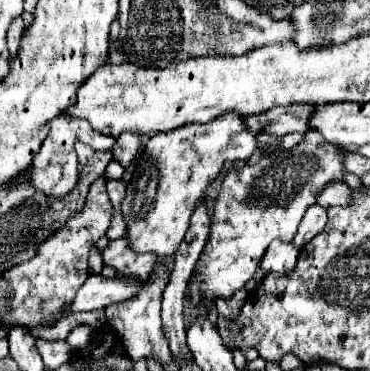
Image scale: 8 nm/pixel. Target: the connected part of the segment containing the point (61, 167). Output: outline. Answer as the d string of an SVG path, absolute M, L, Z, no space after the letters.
M58 115L58 119L50 121L50 131L48 131L38 155L34 155L30 167L16 177L16 185L28 183L34 191L44 193L50 199L60 199L60 197L68 195L78 185L78 179L80 179L78 157L74 151L74 143L78 143L78 141L90 145L94 150L101 151L111 149L116 139L94 131L84 119L70 119L70 117Z

